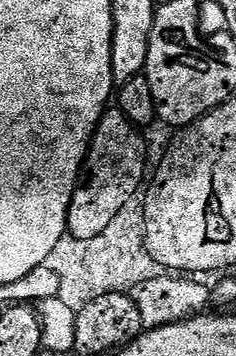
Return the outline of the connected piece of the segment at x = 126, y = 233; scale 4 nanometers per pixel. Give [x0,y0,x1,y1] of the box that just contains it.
[44,188,164,312]

